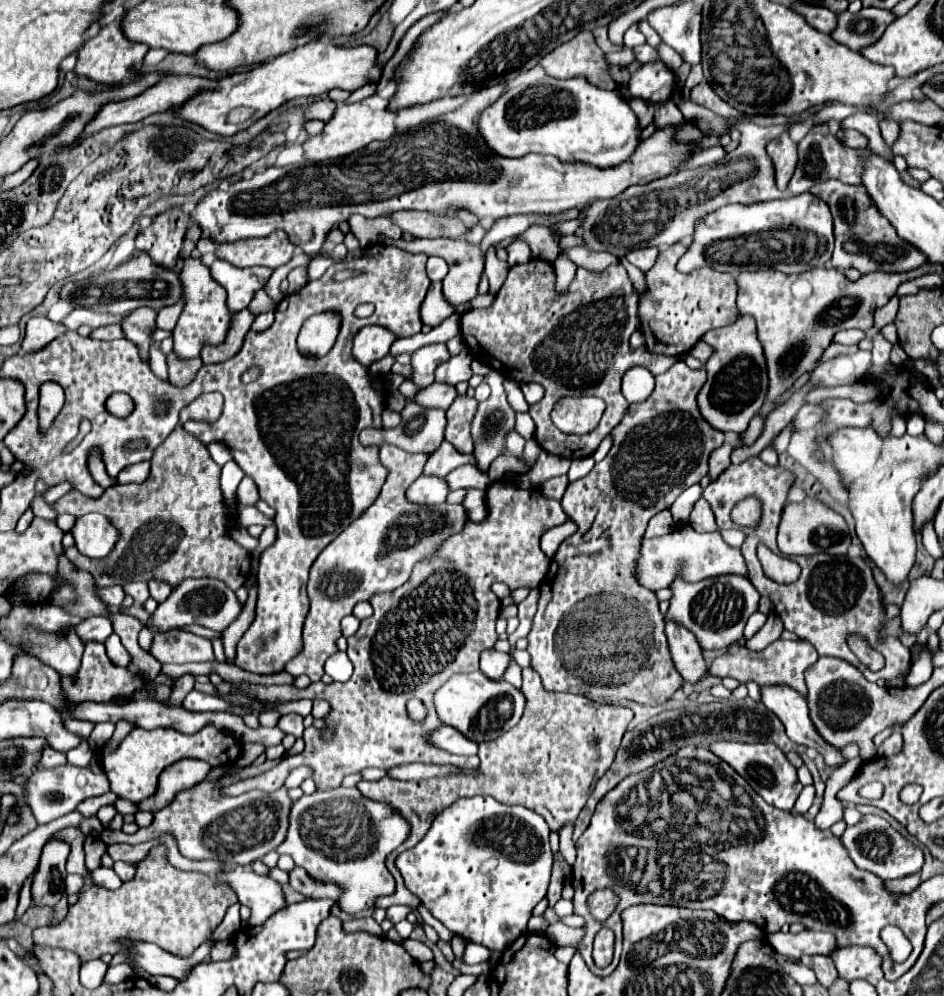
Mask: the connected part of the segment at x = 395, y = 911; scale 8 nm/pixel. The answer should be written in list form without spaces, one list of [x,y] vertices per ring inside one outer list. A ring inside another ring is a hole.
[[[391,906],[391,908],[387,908],[387,918],[397,924],[397,922],[405,920],[409,912],[411,912],[411,906]]]

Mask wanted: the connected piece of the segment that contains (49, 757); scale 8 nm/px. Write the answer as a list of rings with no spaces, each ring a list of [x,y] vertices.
[[[45,748],[43,758],[41,758],[43,768],[57,768],[57,766],[63,766],[63,764],[67,764],[65,754],[61,754],[61,752],[53,750],[53,748]]]

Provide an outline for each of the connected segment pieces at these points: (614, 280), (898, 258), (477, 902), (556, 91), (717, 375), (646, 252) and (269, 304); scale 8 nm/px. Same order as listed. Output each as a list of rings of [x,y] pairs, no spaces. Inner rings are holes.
[[[533,258],[525,264],[511,266],[491,308],[467,310],[461,316],[461,338],[473,358],[491,362],[501,368],[505,376],[547,376],[543,380],[543,402],[533,404],[529,410],[535,420],[535,438],[549,454],[587,458],[613,426],[621,422],[629,408],[629,402],[621,394],[623,374],[635,364],[649,368],[653,374],[661,374],[677,360],[667,356],[655,358],[645,348],[631,352],[629,336],[637,326],[637,290],[621,264],[613,264],[603,272],[591,272],[579,266],[567,292],[557,294],[555,268],[541,258]],[[569,322],[571,326],[565,326]],[[585,392],[599,392],[599,398],[607,404],[597,430],[587,436],[563,434],[551,422],[551,408],[563,396],[581,396]]]
[[[827,180],[809,190],[813,196],[821,198],[835,222],[835,250],[833,250],[833,268],[847,270],[855,268],[861,274],[869,274],[875,270],[883,272],[907,272],[921,264],[925,264],[925,254],[917,250],[915,246],[909,246],[909,242],[901,240],[893,226],[877,212],[877,206],[873,206],[873,200],[861,186],[847,186],[839,180]]]
[[[489,796],[461,798],[433,820],[427,836],[415,848],[397,856],[395,866],[401,872],[405,886],[417,894],[421,904],[427,906],[453,934],[503,952],[527,932],[533,908],[547,894],[553,868],[549,826],[539,814],[523,806],[507,806]]]
[[[545,76],[529,84],[513,84],[505,94],[501,94],[501,98],[495,104],[491,104],[479,116],[477,126],[485,142],[497,154],[507,158],[521,158],[525,154],[535,152],[535,154],[551,154],[561,162],[585,162],[585,164],[609,168],[609,166],[617,166],[619,162],[625,162],[625,158],[629,158],[639,144],[637,116],[625,104],[625,100],[615,92],[593,86],[585,78],[557,80]]]
[[[739,314],[729,326],[709,330],[703,340],[713,346],[713,354],[705,364],[707,382],[697,396],[701,416],[721,432],[741,434],[747,430],[749,420],[759,412],[767,396],[767,366],[761,342],[757,340],[757,328],[751,316]]]
[[[639,248],[639,250],[631,250],[627,254],[627,260],[635,264],[639,270],[647,272],[655,264],[657,254],[659,254],[659,248]]]
[[[259,290],[257,292],[257,296],[251,300],[251,304],[249,304],[249,310],[253,312],[253,314],[263,314],[263,312],[271,312],[275,308],[275,304],[273,304],[273,300],[267,296],[267,292],[265,290]]]

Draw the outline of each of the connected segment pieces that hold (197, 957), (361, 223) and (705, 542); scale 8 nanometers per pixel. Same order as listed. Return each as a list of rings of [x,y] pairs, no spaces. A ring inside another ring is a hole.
[[[129,942],[127,950],[135,952],[133,964],[131,964],[133,968],[141,966],[143,970],[147,970],[153,976],[171,976],[175,980],[185,980],[189,976],[189,972],[209,956],[211,942],[201,944],[189,958],[169,954],[169,952],[161,950],[159,946],[153,946],[147,942]]]
[[[351,216],[349,224],[351,224],[351,232],[355,234],[355,238],[359,240],[363,250],[377,244],[381,236],[389,236],[389,238],[401,238],[403,236],[403,230],[399,226],[395,226],[389,218],[369,220],[365,216]]]
[[[681,526],[681,528],[675,528],[667,536],[643,540],[641,556],[639,556],[639,564],[637,564],[637,576],[645,588],[649,588],[649,590],[669,588],[679,572],[685,574],[685,578],[687,578],[685,582],[699,582],[705,578],[721,576],[721,574],[747,576],[747,566],[745,566],[745,560],[741,558],[741,550],[725,544],[719,532],[699,534],[691,526]]]

